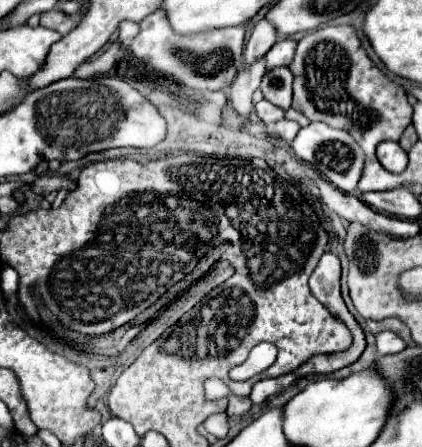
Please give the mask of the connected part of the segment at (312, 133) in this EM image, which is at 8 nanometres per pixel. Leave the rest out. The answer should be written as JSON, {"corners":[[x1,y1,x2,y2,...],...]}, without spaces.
{"corners":[[311,122,309,126,299,130,295,140,291,142,291,148,293,148,293,152,295,152,295,156,299,160,309,162,311,166,315,166,319,170,319,174,325,176,339,190,355,192,357,182,361,178,365,154,363,154,363,150,359,148,359,144,353,140,353,136,349,132,331,128,331,126,323,124,323,122]]}

